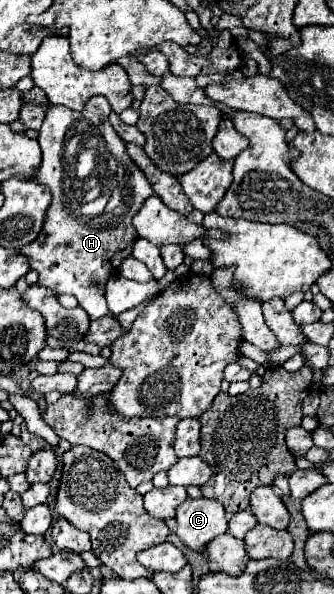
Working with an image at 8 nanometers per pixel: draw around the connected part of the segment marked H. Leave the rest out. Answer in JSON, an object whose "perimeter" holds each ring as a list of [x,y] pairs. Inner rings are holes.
{"perimeter":[[[92,98],[92,102],[88,102],[88,106],[82,112],[68,110],[64,106],[48,108],[46,118],[40,128],[40,136],[38,136],[38,142],[42,148],[42,164],[40,164],[40,170],[36,172],[36,180],[52,190],[52,206],[48,208],[48,222],[44,224],[40,238],[20,248],[20,252],[28,256],[30,268],[38,272],[38,284],[44,288],[50,288],[56,294],[76,296],[80,308],[88,312],[90,320],[98,320],[110,314],[106,306],[106,298],[104,298],[104,286],[108,278],[120,268],[120,264],[132,254],[134,242],[138,240],[132,218],[140,212],[146,198],[154,194],[144,172],[130,160],[126,152],[126,144],[110,126],[108,114],[110,114],[110,106],[106,98]],[[80,148],[92,150],[94,160],[98,160],[94,164],[94,170],[86,178],[76,176]]]}

